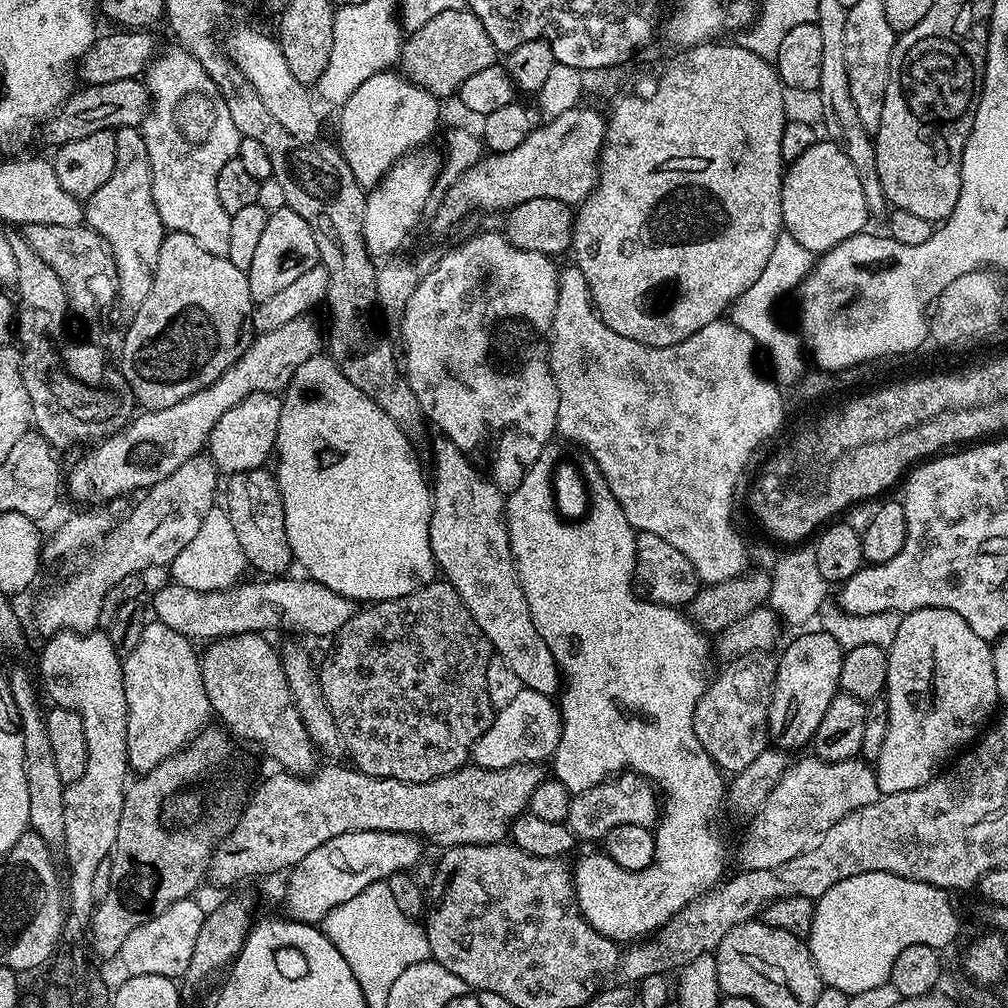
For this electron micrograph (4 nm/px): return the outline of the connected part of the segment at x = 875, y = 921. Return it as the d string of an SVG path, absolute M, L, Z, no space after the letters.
M863 872L854 874L826 890L815 901L814 926L806 938L812 951L816 972L827 987L842 990L847 996L862 994L874 986L882 986L892 979L894 958L906 950L906 946L930 946L937 950L944 947L960 932L960 916L948 901L949 889L926 882L902 878L889 872Z

